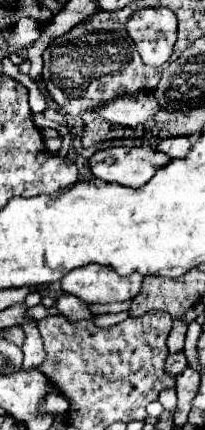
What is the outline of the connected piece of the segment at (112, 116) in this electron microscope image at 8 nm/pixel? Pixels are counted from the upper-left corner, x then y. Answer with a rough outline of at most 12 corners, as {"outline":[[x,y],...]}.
{"outline":[[153,94],[115,98],[97,114],[135,128],[153,120],[161,104]]}

